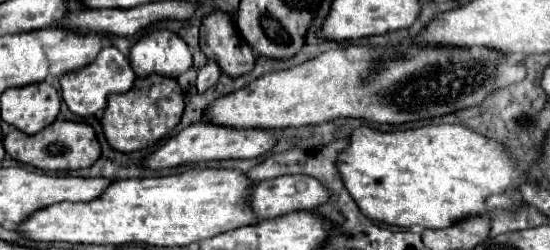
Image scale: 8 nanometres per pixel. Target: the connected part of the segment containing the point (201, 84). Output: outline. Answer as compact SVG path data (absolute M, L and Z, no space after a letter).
M209 60L209 62L207 62L203 68L199 68L199 72L197 72L197 82L195 82L197 90L199 90L199 92L205 92L207 88L211 88L211 86L219 80L219 76L221 76L221 68L217 66L215 60Z

